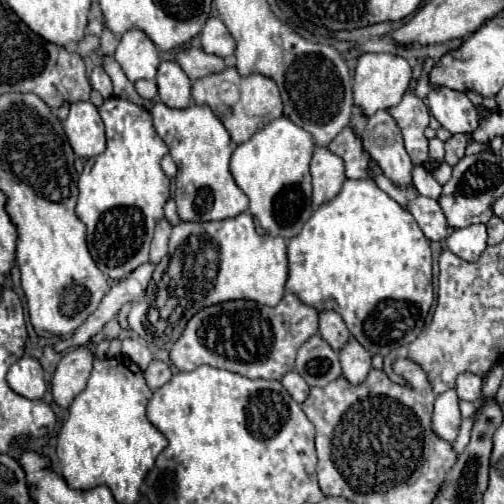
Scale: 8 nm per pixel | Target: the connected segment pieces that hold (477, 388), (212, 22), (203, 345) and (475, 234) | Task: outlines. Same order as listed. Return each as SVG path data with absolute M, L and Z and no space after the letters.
M464 372L458 376L456 380L456 390L460 400L468 400L468 402L476 402L482 394L482 384L484 380L472 372Z
M208 18L200 36L202 36L204 52L226 58L226 56L234 54L234 50L236 50L234 38L230 36L228 28L222 24L220 18Z
M290 292L274 308L254 300L228 300L202 308L188 320L182 336L174 342L174 350L170 350L170 362L182 372L208 364L248 378L282 380L294 368L298 348L316 332L318 312Z
M472 224L460 230L454 230L446 238L448 250L454 252L458 258L466 262L478 260L478 256L486 250L486 226L484 224Z

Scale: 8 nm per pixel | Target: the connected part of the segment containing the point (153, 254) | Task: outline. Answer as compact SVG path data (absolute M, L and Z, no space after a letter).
M162 220L162 222L156 226L156 232L154 232L154 238L152 238L152 248L150 248L150 262L152 262L152 264L158 264L158 262L166 256L170 230L172 230L172 226L170 226L166 220Z

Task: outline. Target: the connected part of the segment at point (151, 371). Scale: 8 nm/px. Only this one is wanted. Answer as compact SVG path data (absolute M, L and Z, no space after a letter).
M152 360L144 372L144 378L146 378L146 384L150 390L158 390L160 386L164 386L170 380L170 376L172 376L170 366L160 360Z

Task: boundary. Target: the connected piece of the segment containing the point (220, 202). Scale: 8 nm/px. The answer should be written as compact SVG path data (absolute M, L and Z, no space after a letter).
M152 100L152 108L150 108L152 120L154 120L154 128L158 132L158 136L168 144L170 154L178 166L178 176L176 176L176 186L180 192L176 192L174 202L178 206L178 216L184 222L210 222L210 220L224 220L224 218L232 218L240 212L248 210L248 196L236 186L228 162L230 162L230 154L232 154L232 140L228 130L224 128L224 124L218 120L218 116L206 106L206 104L190 104L188 108L170 108L166 104L162 104L160 100Z

